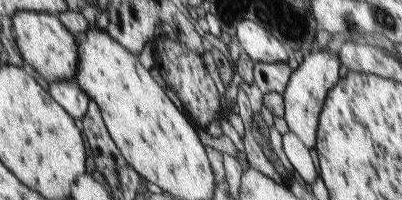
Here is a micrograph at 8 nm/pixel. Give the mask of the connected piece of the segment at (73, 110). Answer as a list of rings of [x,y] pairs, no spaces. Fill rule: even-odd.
[[[75,77],[70,81],[56,81],[56,83],[48,83],[49,92],[52,93],[54,99],[58,101],[74,119],[82,120],[86,115],[88,108],[88,97],[84,91],[78,87]]]

